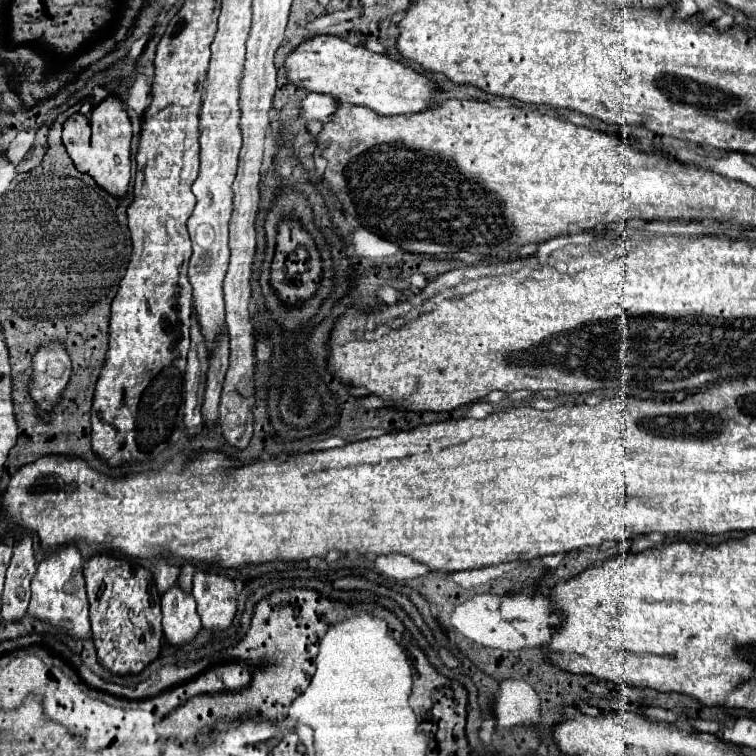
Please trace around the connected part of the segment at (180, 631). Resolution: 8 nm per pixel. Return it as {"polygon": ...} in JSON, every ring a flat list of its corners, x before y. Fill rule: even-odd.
{"polygon":[[175,583,169,591,163,593,161,611,163,611,165,639,171,645,187,643,199,633,201,619,197,617,193,595,185,593,179,587,179,583]]}

